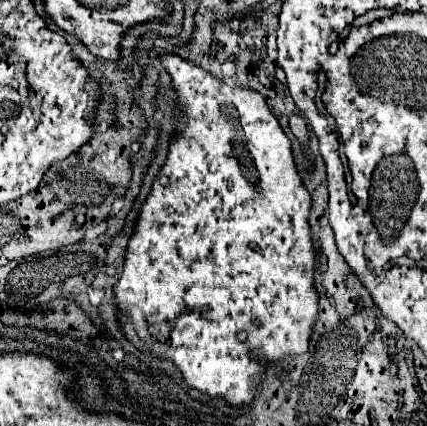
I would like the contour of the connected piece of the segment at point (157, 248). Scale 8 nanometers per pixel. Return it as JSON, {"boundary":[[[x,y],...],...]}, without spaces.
{"boundary":[[[173,53],[163,55],[161,61],[175,83],[175,91],[177,91],[179,103],[183,107],[183,115],[179,117],[179,133],[171,141],[171,147],[169,147],[167,165],[161,169],[159,177],[155,179],[153,191],[141,207],[139,221],[135,225],[135,233],[129,239],[123,275],[121,275],[119,283],[115,285],[115,299],[119,303],[137,305],[149,317],[149,331],[155,335],[155,339],[169,337],[171,353],[167,357],[181,369],[181,373],[189,385],[193,385],[195,389],[199,389],[207,395],[225,397],[233,405],[251,403],[255,397],[253,379],[257,379],[265,373],[265,365],[249,355],[253,349],[261,349],[269,361],[277,361],[285,355],[301,355],[309,347],[311,327],[313,327],[317,311],[319,311],[317,293],[313,287],[315,253],[313,253],[311,229],[309,229],[309,221],[307,221],[309,209],[311,209],[311,197],[295,169],[293,155],[291,155],[291,141],[287,139],[277,117],[271,115],[265,99],[259,93],[227,85],[225,81],[213,77],[205,69],[199,69],[197,65],[193,65]]]}

